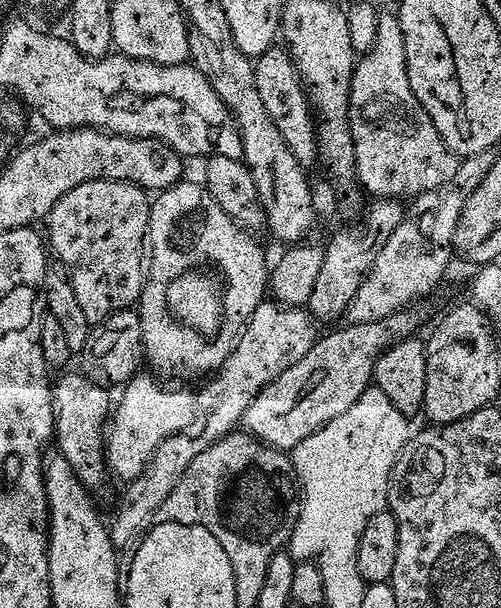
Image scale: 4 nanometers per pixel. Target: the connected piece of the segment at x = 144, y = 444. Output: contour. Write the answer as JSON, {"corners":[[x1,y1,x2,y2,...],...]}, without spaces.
{"corners":[[137,374,123,385,124,392,114,404,110,423,106,428,106,463,111,475,121,476,124,482,131,482,141,476,148,460,166,438,178,434,196,413,196,392,184,388,171,388,171,383,155,375]]}

